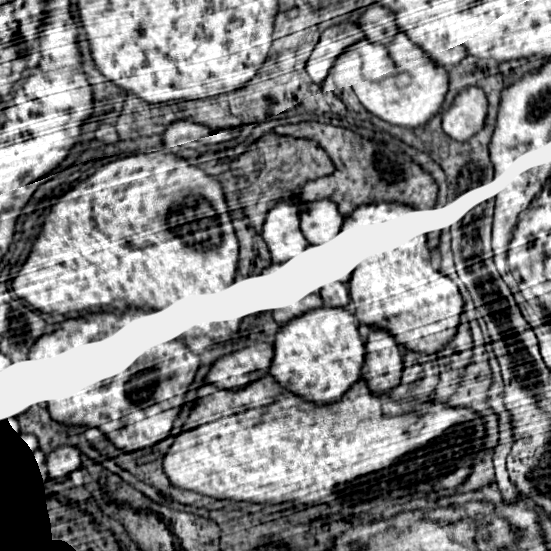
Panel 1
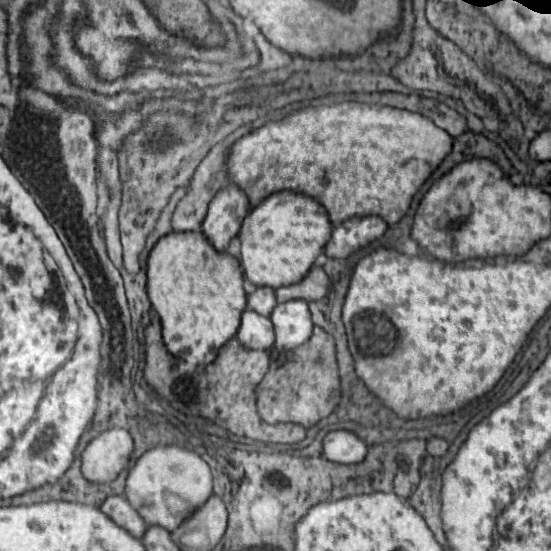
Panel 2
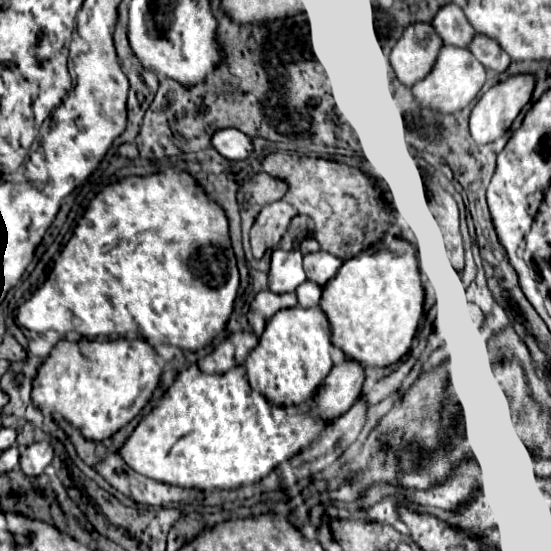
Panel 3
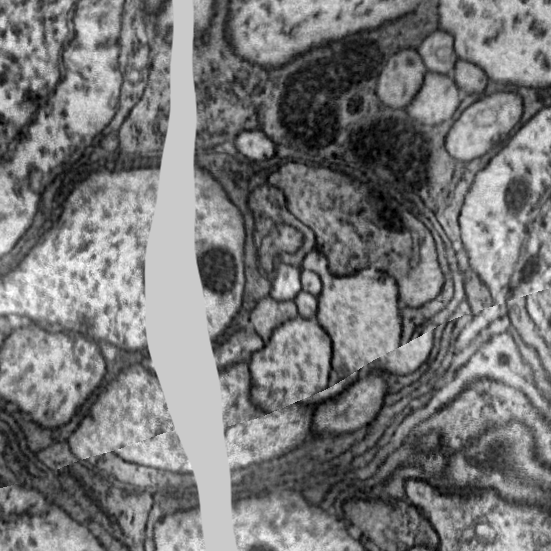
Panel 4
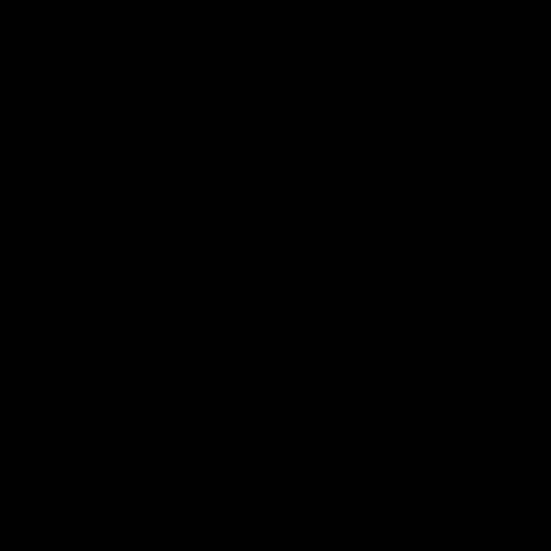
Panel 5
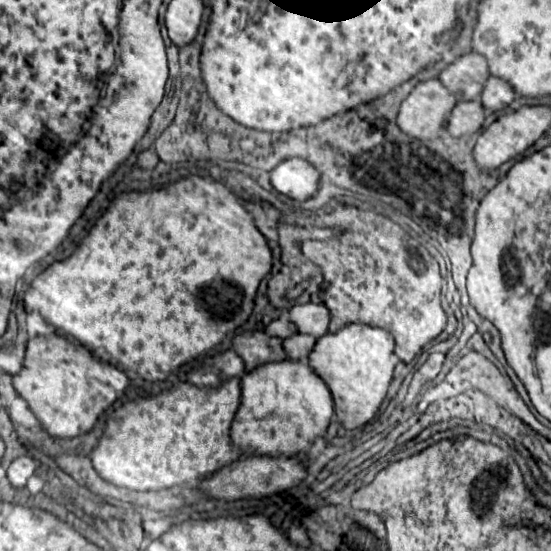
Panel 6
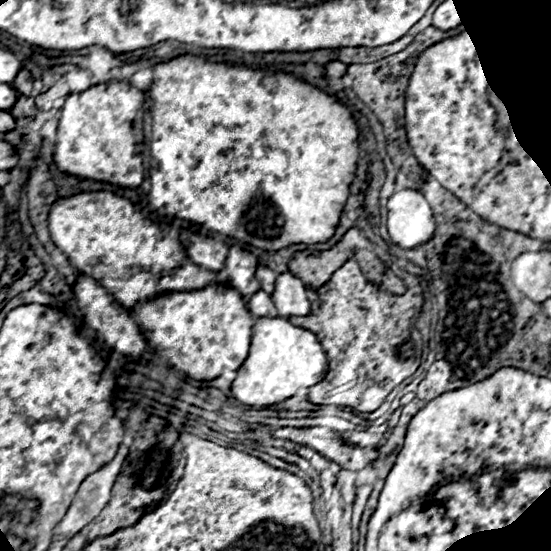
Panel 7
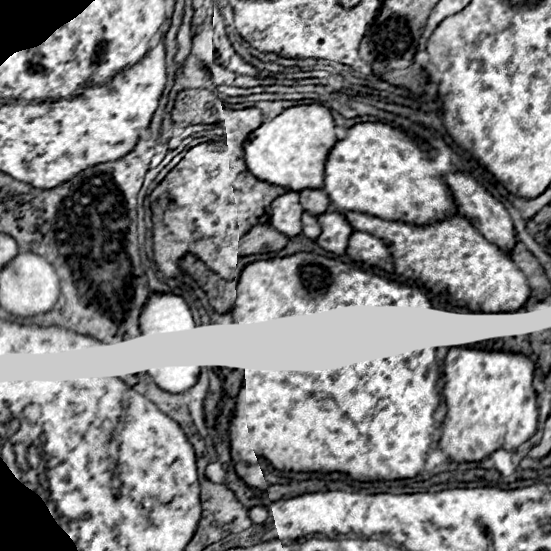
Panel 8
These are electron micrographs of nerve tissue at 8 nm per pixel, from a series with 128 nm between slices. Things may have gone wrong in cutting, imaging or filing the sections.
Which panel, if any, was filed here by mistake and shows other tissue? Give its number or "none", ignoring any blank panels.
none

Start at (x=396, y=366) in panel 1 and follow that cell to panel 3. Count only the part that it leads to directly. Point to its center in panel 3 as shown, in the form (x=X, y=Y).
(x=345, y=384)

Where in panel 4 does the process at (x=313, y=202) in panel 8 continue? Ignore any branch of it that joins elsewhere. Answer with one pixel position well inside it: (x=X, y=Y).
(x=307, y=305)

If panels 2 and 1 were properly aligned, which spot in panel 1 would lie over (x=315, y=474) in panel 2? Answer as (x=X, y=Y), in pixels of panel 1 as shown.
(x=232, y=106)

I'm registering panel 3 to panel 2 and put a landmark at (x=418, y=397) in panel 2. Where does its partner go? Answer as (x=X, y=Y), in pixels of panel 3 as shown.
(x=155, y=202)

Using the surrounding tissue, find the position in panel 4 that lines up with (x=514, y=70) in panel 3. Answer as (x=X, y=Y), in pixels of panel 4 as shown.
(x=488, y=102)

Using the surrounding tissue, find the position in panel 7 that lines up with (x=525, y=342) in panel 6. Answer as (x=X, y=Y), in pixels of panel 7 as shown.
(x=408, y=484)

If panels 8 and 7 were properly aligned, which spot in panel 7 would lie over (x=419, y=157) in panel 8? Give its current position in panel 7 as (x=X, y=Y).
(x=146, y=344)

